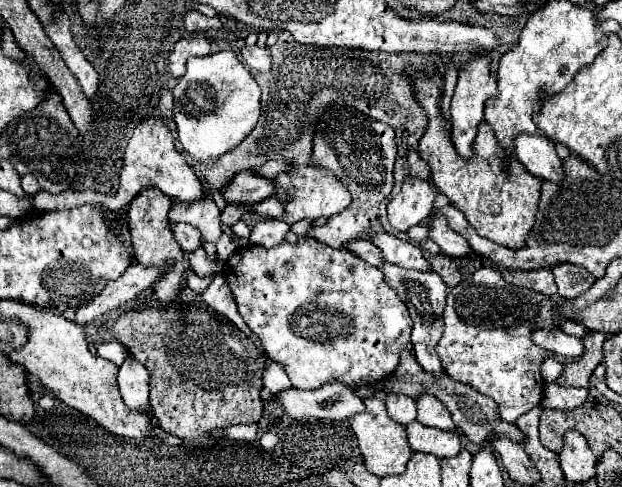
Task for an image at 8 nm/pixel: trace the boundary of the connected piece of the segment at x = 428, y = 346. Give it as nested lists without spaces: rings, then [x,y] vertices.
[[[385,261],[385,267],[379,267],[379,269],[383,271],[389,287],[397,293],[397,297],[407,305],[407,309],[411,313],[411,319],[413,319],[411,341],[413,341],[413,353],[417,357],[417,363],[425,371],[429,371],[433,375],[441,375],[443,365],[439,361],[439,355],[435,353],[435,345],[443,333],[443,309],[445,309],[445,297],[447,297],[447,287],[445,287],[443,279],[433,271],[405,269],[405,267],[387,263],[387,261]]]

